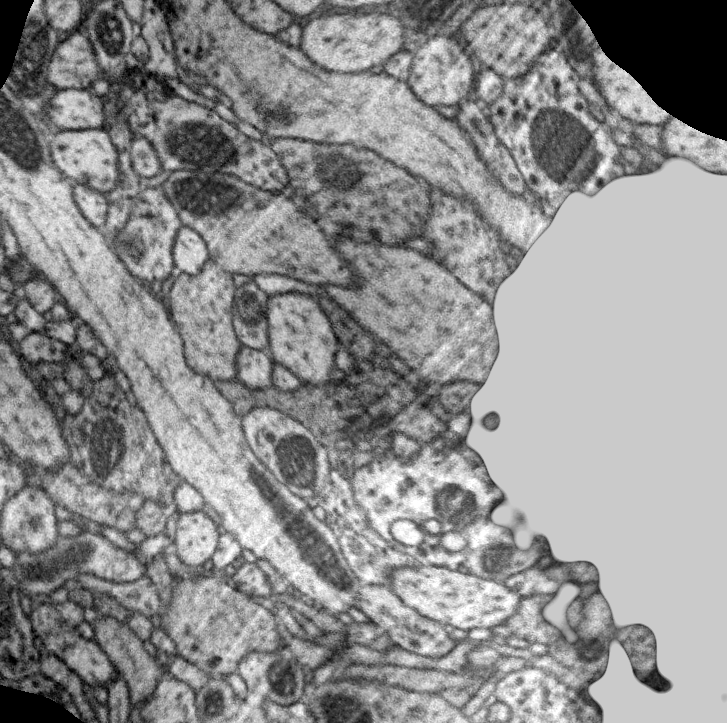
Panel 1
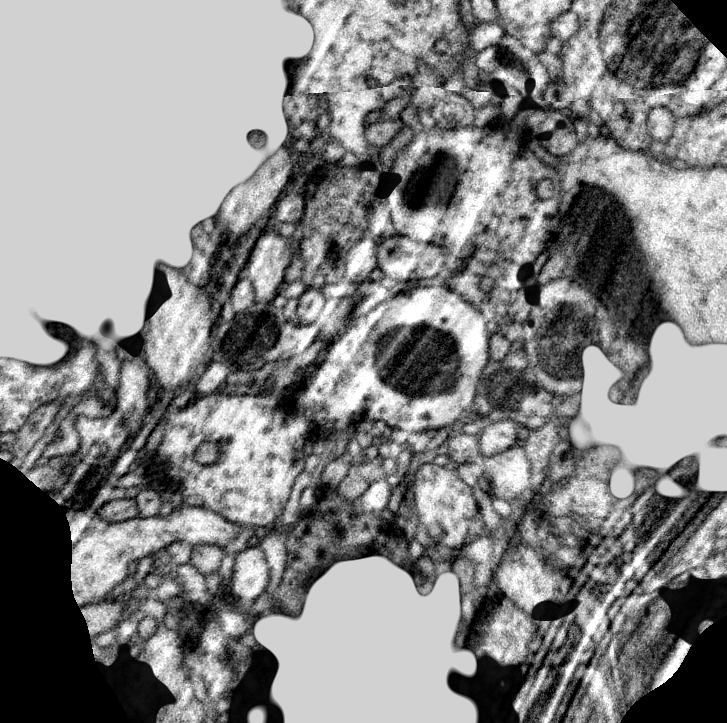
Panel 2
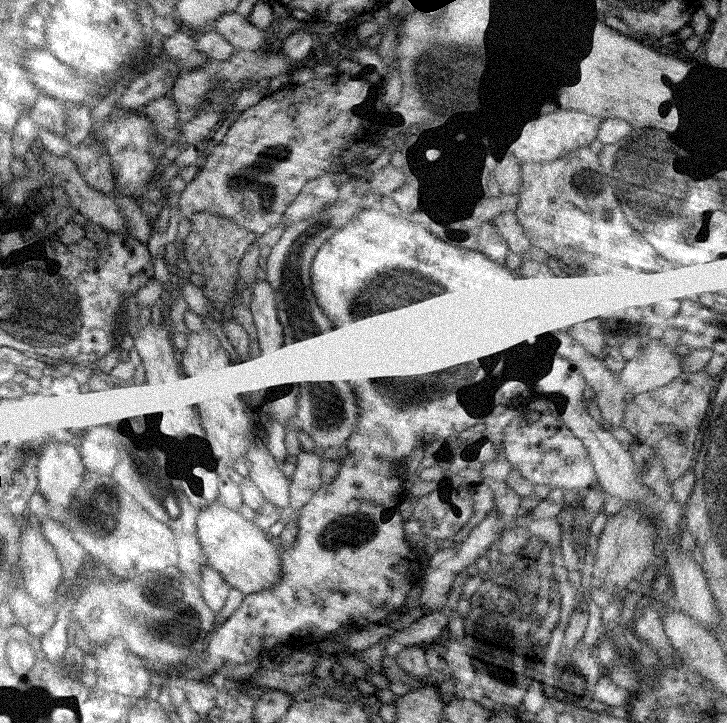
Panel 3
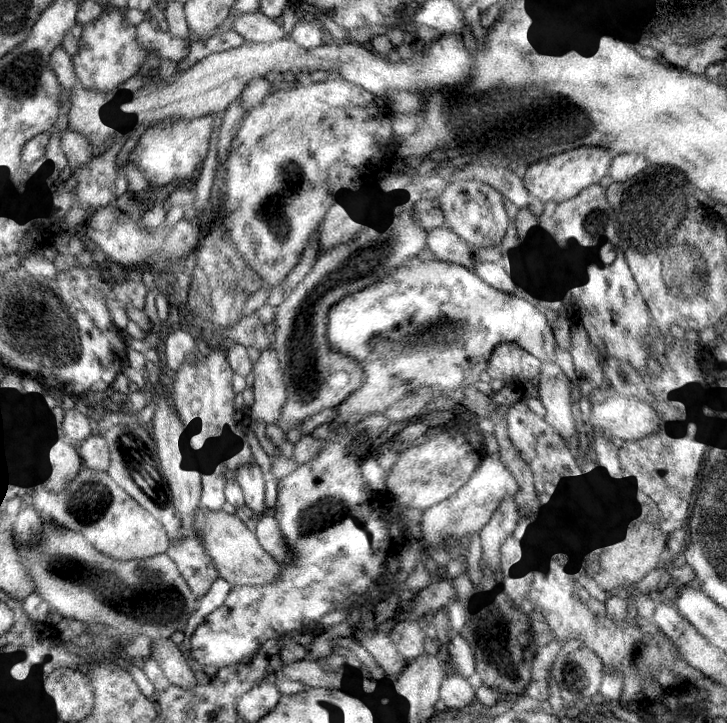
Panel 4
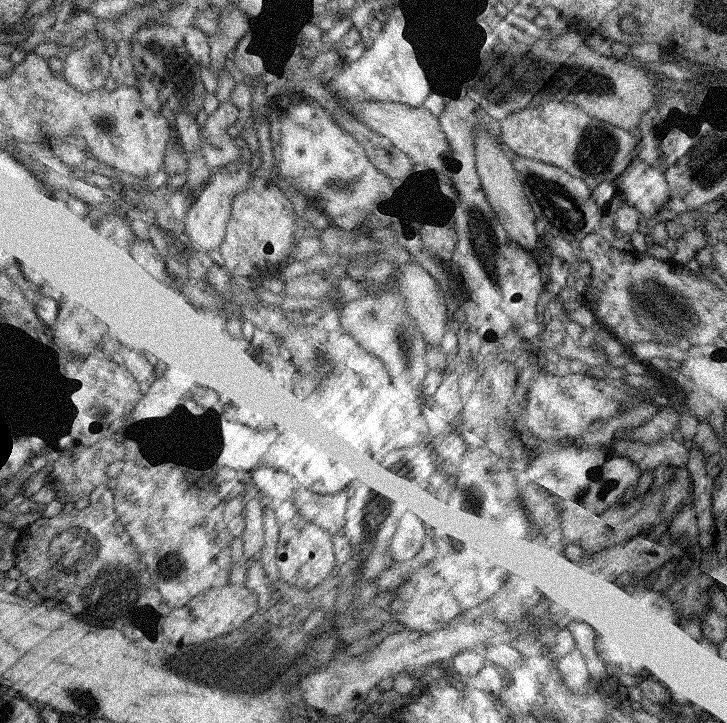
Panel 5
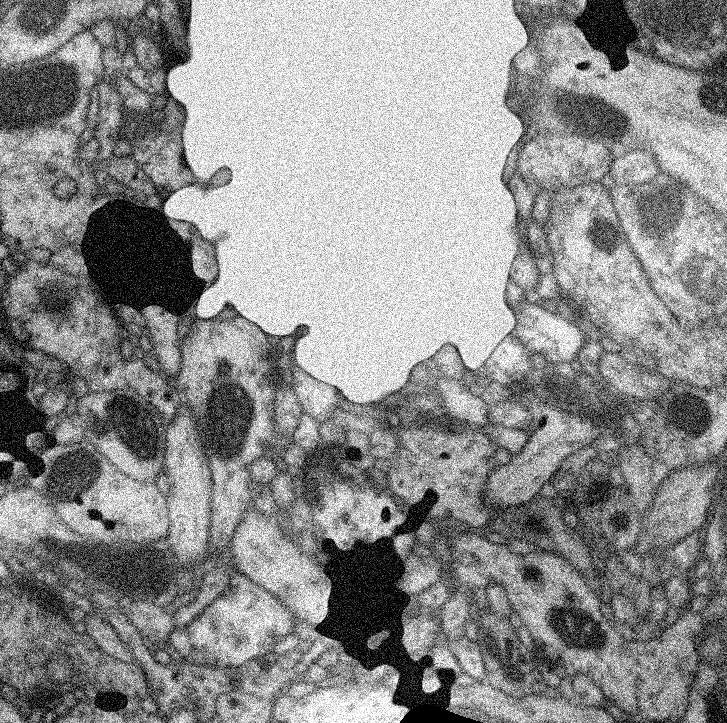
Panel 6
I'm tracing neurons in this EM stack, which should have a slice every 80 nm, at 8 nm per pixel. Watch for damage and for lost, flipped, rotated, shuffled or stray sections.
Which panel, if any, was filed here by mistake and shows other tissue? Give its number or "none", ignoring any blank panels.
1

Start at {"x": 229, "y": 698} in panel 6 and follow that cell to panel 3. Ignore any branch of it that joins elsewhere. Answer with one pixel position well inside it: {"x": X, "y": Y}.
{"x": 274, "y": 703}

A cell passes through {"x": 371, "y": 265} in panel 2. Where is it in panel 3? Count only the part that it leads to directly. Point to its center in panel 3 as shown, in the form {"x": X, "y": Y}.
{"x": 262, "y": 305}

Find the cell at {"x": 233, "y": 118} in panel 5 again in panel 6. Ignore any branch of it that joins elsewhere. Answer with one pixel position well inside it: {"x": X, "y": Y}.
{"x": 562, "y": 616}

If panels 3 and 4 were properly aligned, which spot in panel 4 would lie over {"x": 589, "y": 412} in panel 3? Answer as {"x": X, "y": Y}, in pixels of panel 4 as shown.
{"x": 580, "y": 432}

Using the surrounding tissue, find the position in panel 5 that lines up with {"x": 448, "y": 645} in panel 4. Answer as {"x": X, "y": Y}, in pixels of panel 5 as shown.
{"x": 218, "y": 64}

